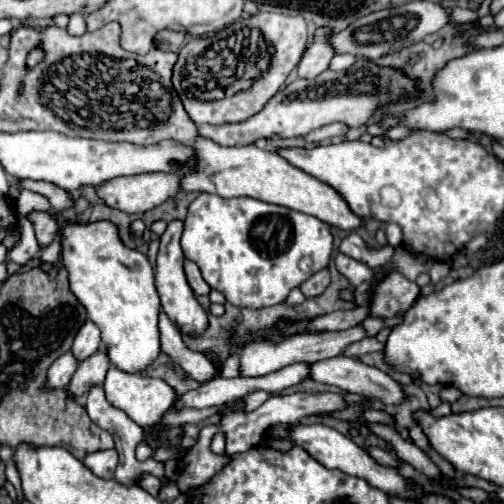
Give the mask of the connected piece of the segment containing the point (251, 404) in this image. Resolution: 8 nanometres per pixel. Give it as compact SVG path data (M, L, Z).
M252 392L252 394L248 394L248 396L244 398L244 400L246 400L246 406L244 406L242 412L252 412L252 410L256 410L256 408L262 406L268 398L270 398L268 392Z

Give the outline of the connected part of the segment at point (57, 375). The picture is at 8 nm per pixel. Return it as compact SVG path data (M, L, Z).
M72 352L62 354L48 370L48 386L50 388L66 388L72 374L76 372L76 358L72 358Z

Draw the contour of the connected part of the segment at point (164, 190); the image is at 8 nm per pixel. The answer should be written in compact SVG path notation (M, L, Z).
M138 174L120 176L98 186L98 196L110 206L128 214L148 212L180 192L178 174Z

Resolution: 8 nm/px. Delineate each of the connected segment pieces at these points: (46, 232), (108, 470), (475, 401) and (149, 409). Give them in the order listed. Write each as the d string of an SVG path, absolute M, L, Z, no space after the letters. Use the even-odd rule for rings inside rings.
M30 212L28 220L34 224L36 238L38 238L40 244L50 244L56 238L58 226L54 222L52 212Z
M116 450L92 452L82 462L98 478L114 478L114 470L116 470L116 464L118 464L118 454L116 454Z
M460 396L452 404L452 412L468 412L468 410L478 410L484 408L484 398L470 398L470 396Z
M110 368L104 380L104 392L106 398L120 410L124 410L136 424L140 426L152 426L156 424L164 412L170 408L170 404L176 400L176 390L168 386L164 380L140 376L140 374L124 374L118 368Z

